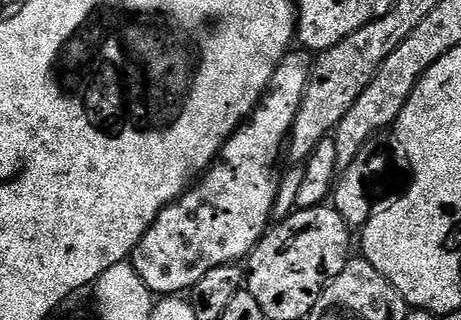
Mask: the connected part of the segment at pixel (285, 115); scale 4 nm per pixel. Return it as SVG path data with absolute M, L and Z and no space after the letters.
M290 51L285 55L278 71L274 71L274 79L264 92L264 100L252 112L252 116L237 129L236 134L220 149L220 156L204 170L202 176L184 194L167 205L156 216L154 223L146 231L146 235L138 243L131 255L130 263L138 275L142 275L142 283L150 287L154 295L187 294L206 275L206 271L214 271L214 267L235 265L243 262L255 249L261 237L268 232L274 207L278 182L276 160L285 148L288 135L292 132L292 124L300 110L304 92L310 79L313 58L307 52Z

